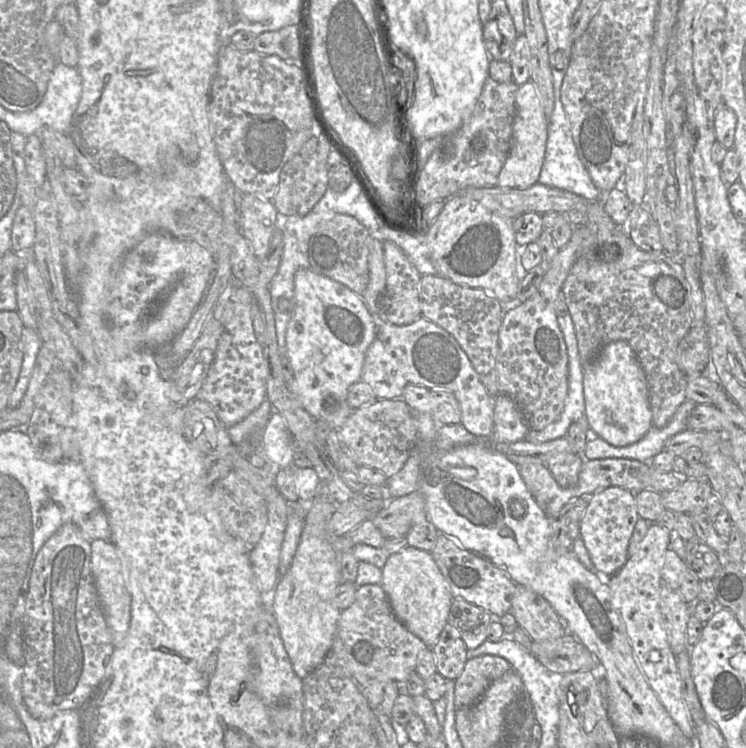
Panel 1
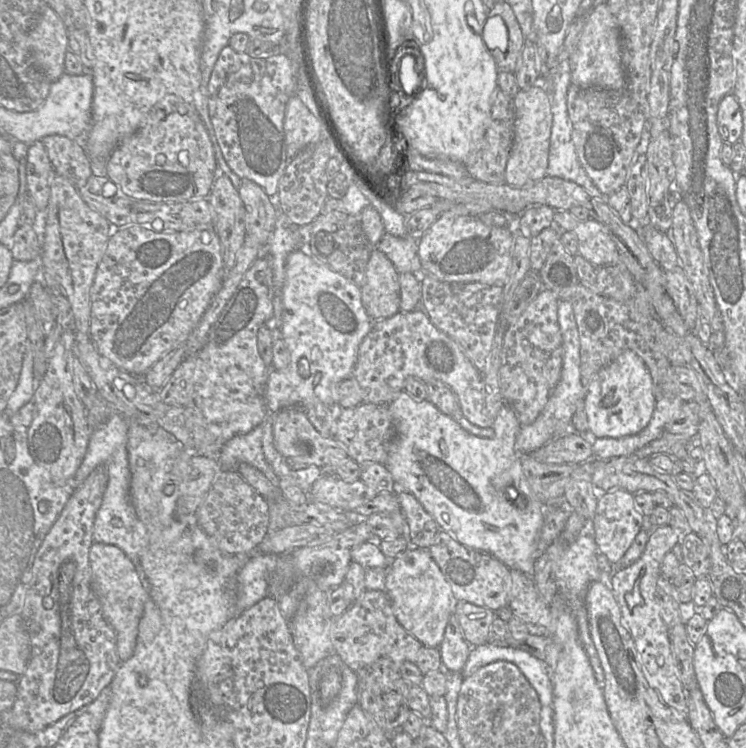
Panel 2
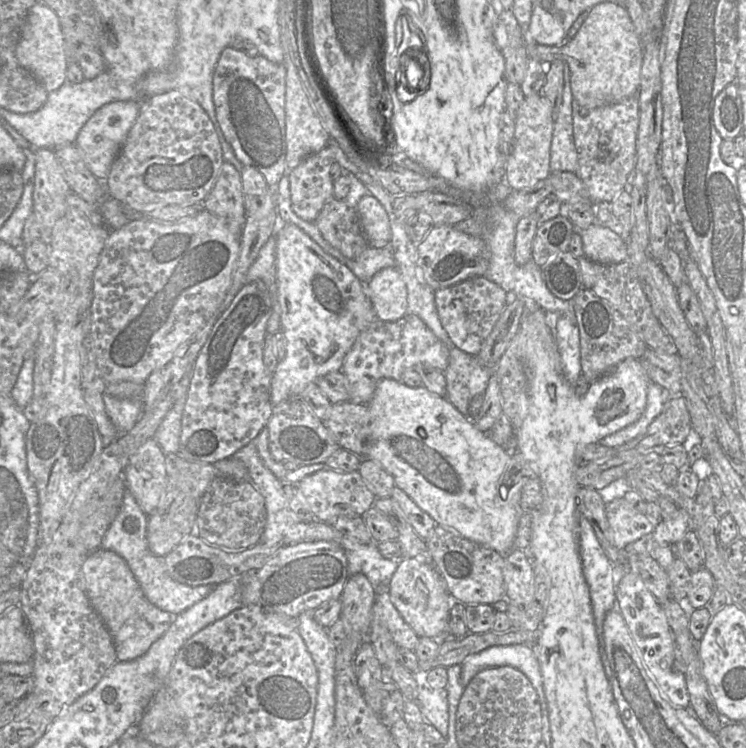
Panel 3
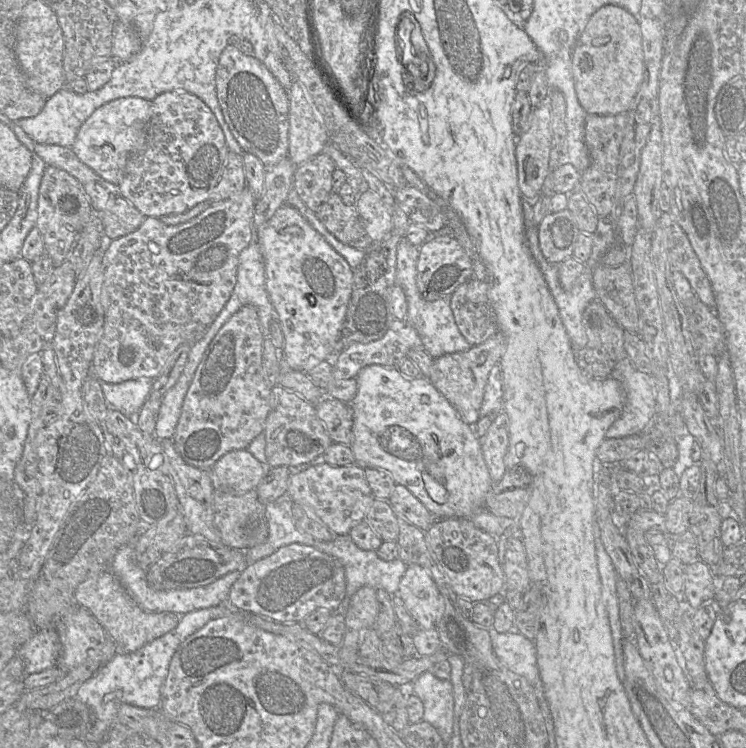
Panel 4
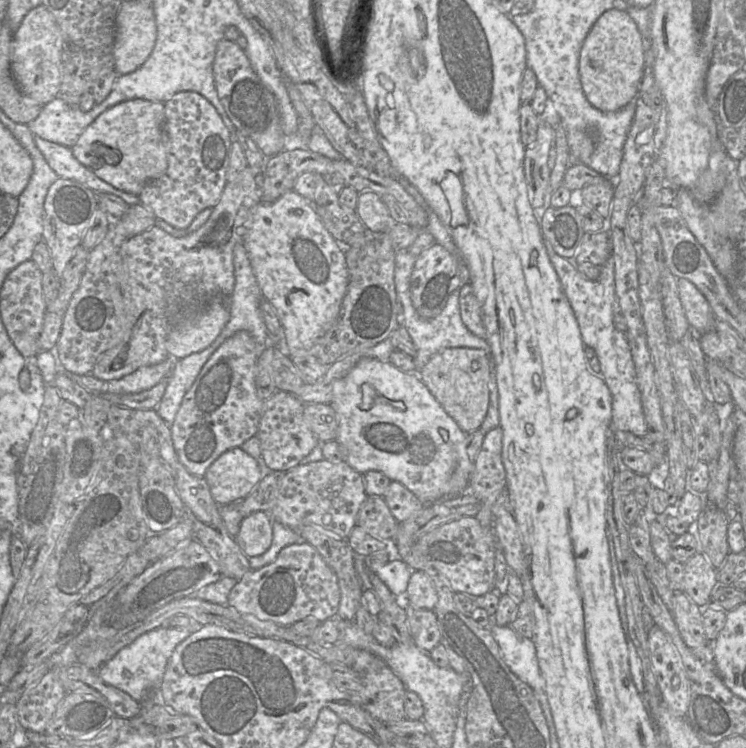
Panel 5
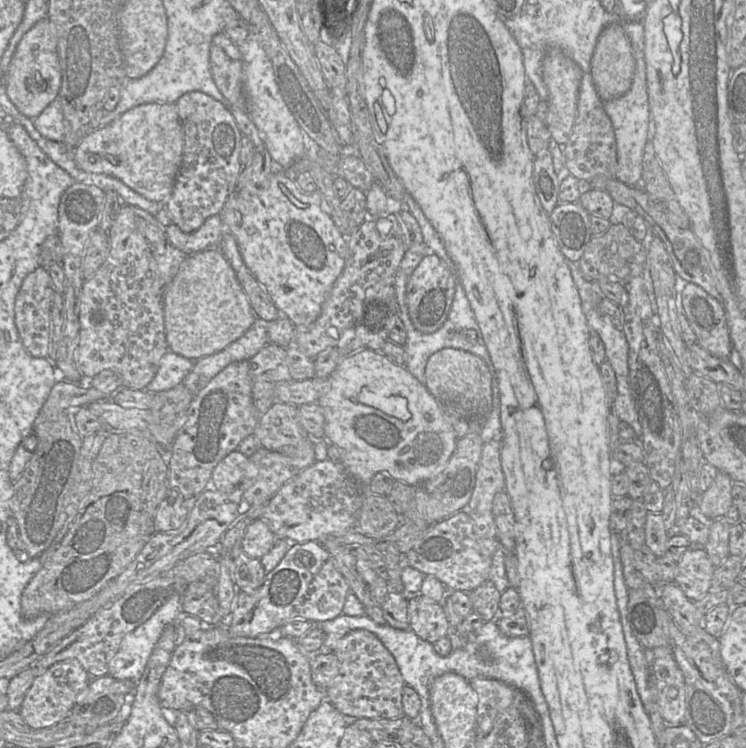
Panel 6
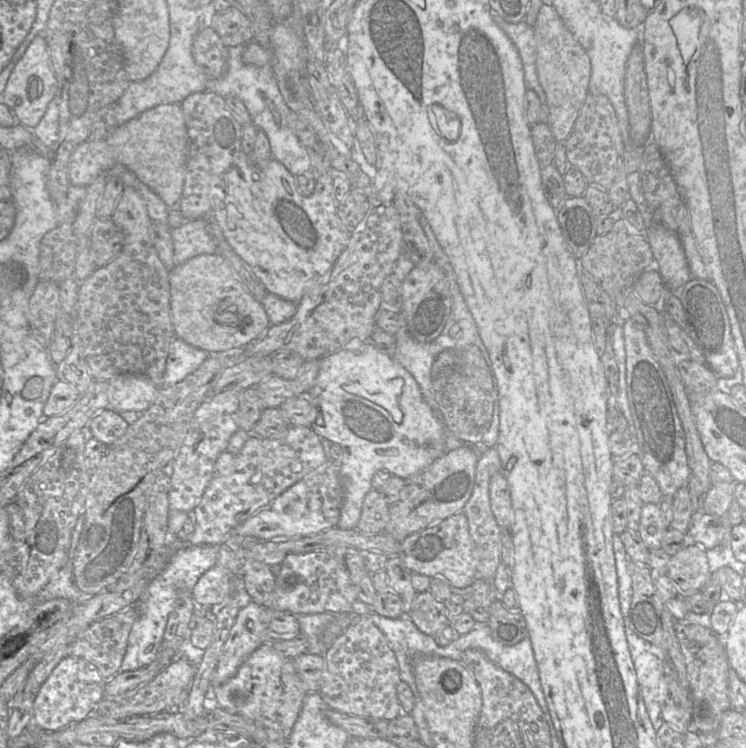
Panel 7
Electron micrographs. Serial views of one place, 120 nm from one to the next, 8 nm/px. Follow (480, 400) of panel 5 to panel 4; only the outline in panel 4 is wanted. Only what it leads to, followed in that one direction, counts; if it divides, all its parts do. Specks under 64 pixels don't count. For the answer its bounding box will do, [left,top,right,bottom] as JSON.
[429,331,506,425]

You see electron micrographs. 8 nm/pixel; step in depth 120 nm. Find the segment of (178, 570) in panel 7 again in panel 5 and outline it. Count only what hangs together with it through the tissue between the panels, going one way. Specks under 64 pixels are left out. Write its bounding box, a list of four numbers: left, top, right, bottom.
[96,619,202,705]

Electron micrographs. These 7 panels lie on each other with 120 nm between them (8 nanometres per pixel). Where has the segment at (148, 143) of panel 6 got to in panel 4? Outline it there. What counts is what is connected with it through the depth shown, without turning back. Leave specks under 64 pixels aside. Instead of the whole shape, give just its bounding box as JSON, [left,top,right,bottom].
[71,97,151,186]

